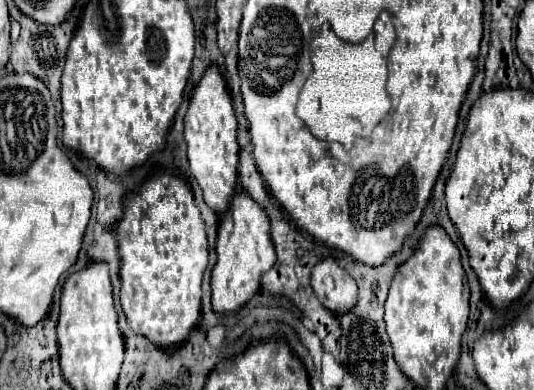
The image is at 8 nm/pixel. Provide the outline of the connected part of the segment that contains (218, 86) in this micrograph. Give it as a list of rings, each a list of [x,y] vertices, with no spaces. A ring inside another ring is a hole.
[[[216,64],[208,66],[198,86],[192,90],[190,106],[184,116],[184,138],[188,144],[188,162],[192,176],[202,188],[206,204],[218,214],[222,214],[230,202],[230,196],[236,190],[240,148],[236,142],[236,116],[234,116],[232,98],[228,94],[222,72]]]

